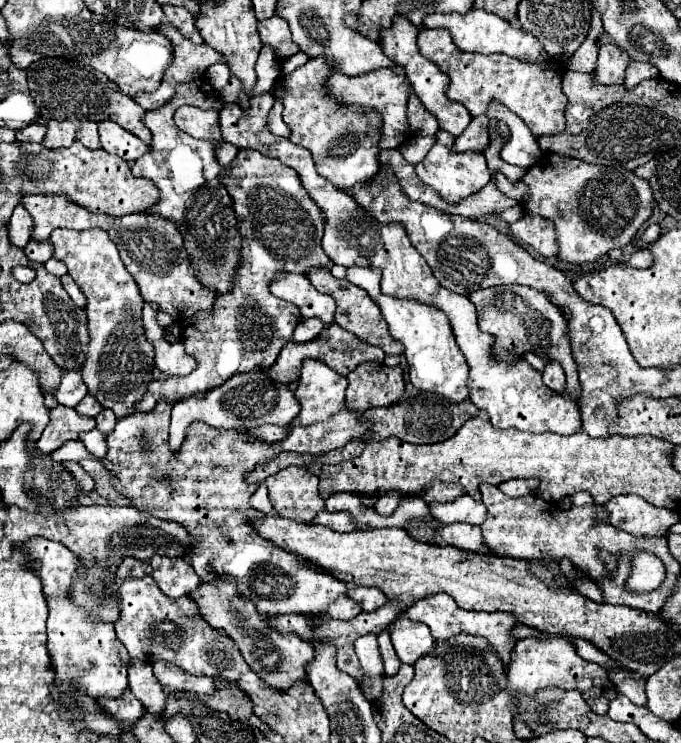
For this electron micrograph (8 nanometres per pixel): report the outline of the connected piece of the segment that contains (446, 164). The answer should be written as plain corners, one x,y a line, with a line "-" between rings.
440,129
436,133
434,147
424,157
424,161
420,161
416,165
416,173
422,179
422,183
426,183
428,187
438,191
446,203
458,203
464,197
478,193
492,179
482,153
452,153
452,145
454,145
454,137
448,135
444,129

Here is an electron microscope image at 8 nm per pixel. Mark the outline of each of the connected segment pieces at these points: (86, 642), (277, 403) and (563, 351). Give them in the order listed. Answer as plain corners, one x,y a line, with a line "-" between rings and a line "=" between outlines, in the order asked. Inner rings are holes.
30,539
22,545
22,551
30,557
36,575
44,581
44,595
48,599
48,649
56,669
58,681
76,681
90,697
120,697
128,687
128,663
130,655
124,645
116,639
114,625
96,623
82,607
76,607
68,597
74,573
80,559
72,555
62,543
48,539
=
256,369
252,373
238,373
232,381
220,385
220,389
212,389
206,393
204,399
190,397
188,401
178,401
172,409
172,423
170,423
170,449
176,453
184,441
186,429
194,421
202,421
214,429
242,429
250,431
260,425
280,425
286,427
296,413
300,411
300,403
296,403
294,393
288,385
280,385
272,381
264,371
=
506,285
506,287
490,287
472,291
468,299
478,309
478,325
482,331
496,337
494,349
504,353
516,353
522,357
524,353
532,351
540,357
548,357
552,361
558,361
566,375
566,391
562,395
565,398
579,402
581,394
580,381
576,377
576,365
570,351
570,337
568,337
568,323
560,311
544,297
544,293
536,289
528,289
524,285

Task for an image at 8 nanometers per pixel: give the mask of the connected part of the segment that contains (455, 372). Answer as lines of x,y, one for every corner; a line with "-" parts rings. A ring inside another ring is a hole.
348,267
346,281
364,289
372,301
380,307
390,335
404,345
404,355
410,365
410,381
418,391
440,393
450,401
464,401
468,393
468,363
460,353
456,339
452,337
450,321
444,311
436,309
434,305
424,305
420,301
404,301
396,297
388,297
380,291
380,269
372,267

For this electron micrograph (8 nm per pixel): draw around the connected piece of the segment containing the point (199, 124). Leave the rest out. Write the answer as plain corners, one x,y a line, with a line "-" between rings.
180,107
174,113
174,123
180,127
180,131
192,135
194,139
206,139
206,141
220,141
220,123
218,123
218,111
208,109
202,111
198,107

